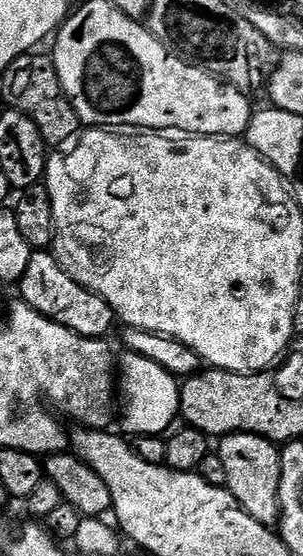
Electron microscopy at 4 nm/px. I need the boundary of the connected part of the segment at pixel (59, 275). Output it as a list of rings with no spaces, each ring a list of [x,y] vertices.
[[[50,252],[31,253],[28,272],[24,272],[20,283],[21,301],[26,302],[45,318],[51,318],[56,324],[68,328],[85,338],[107,337],[113,326],[116,326],[116,315],[100,295],[76,281],[73,273]]]

